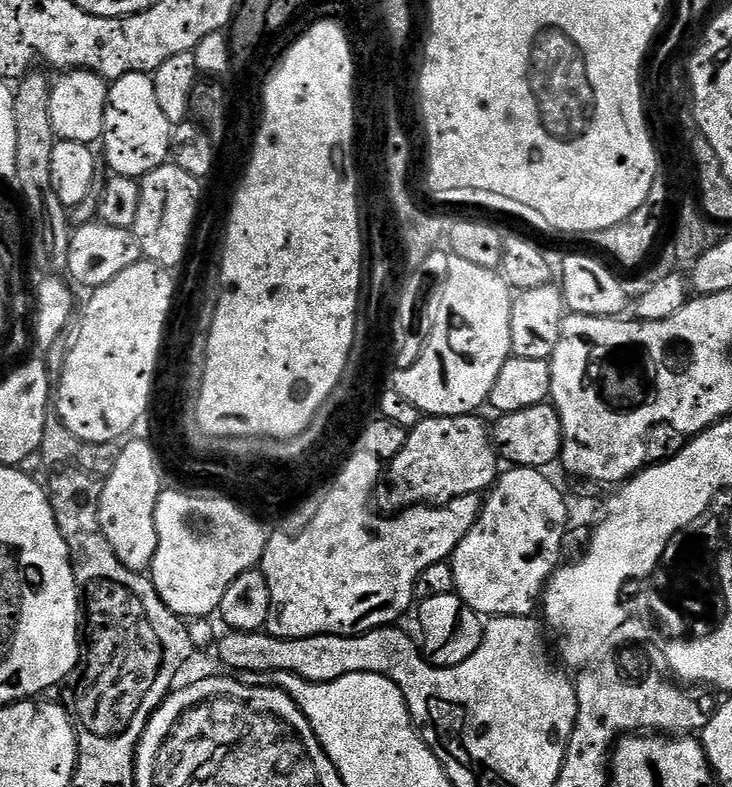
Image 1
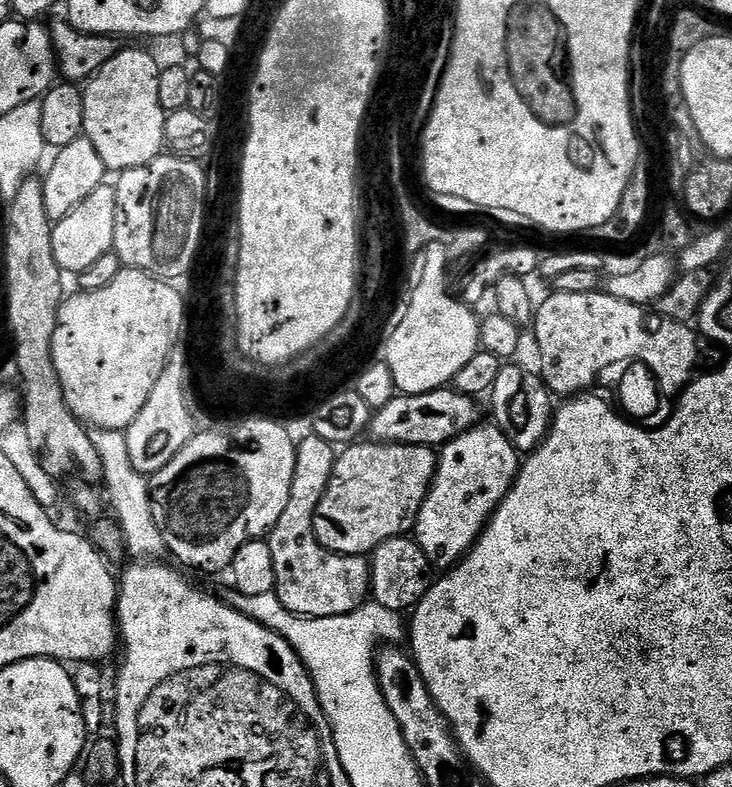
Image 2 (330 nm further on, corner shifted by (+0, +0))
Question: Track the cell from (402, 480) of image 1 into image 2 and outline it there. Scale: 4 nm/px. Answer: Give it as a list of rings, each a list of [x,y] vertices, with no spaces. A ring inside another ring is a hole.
[[[353,442],[337,455],[326,494],[322,494],[322,502],[318,502],[318,510],[312,519],[317,542],[339,556],[367,557],[382,542],[411,533],[436,473],[437,453],[431,447],[423,444],[364,443]]]

